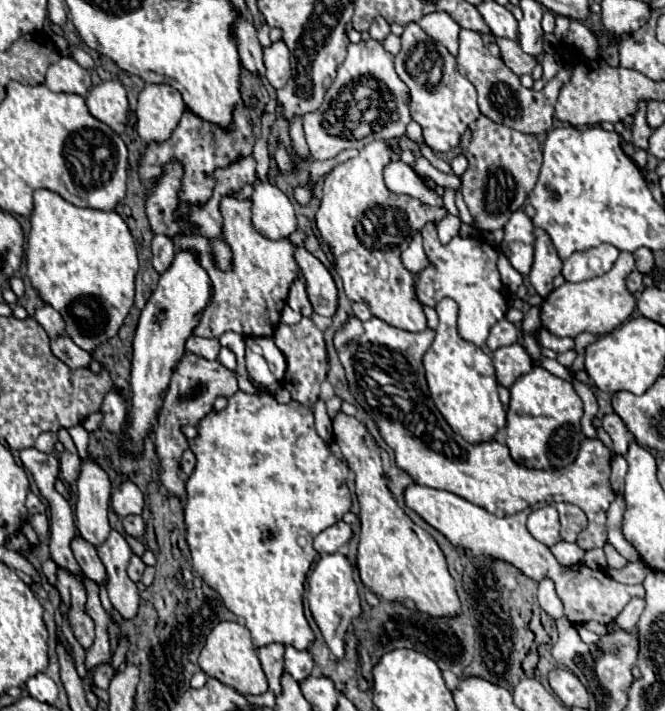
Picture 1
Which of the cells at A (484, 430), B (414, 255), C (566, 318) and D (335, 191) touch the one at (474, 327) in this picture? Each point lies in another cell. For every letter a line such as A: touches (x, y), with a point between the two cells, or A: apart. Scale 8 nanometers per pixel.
A: touches (456, 323)
B: touches (427, 262)
C: apart
D: touches (417, 291)

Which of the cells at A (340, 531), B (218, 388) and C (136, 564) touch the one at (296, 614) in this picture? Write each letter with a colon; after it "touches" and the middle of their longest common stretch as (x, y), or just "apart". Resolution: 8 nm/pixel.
A: touches (327, 528)
B: touches (185, 490)
C: apart

